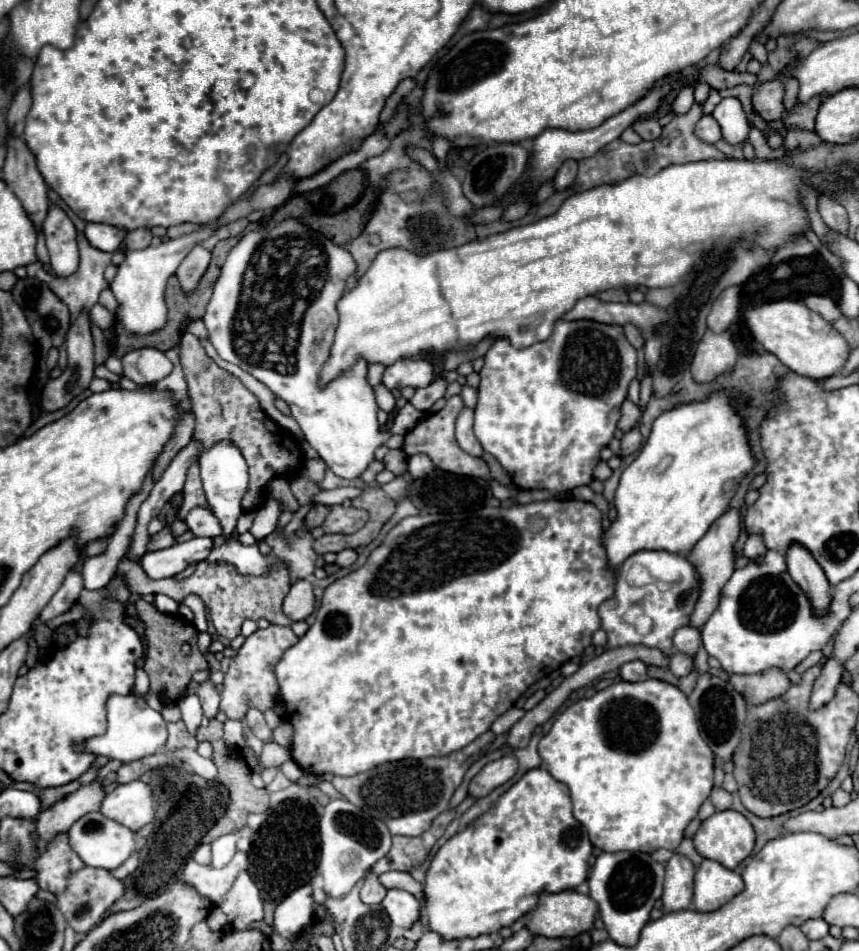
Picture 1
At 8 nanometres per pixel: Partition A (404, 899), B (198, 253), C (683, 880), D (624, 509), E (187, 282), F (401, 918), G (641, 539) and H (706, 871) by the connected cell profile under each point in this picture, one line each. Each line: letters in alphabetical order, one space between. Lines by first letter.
A F
B E
C
D G
H

